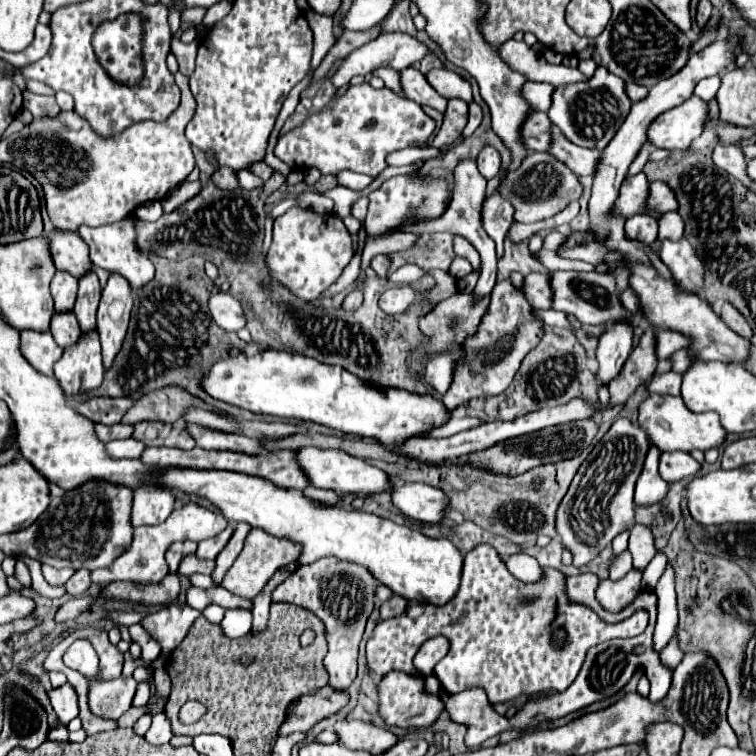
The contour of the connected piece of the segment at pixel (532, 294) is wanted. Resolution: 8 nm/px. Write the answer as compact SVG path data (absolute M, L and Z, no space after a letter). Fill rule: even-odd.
M531 273L525 279L525 297L531 303L531 307L537 309L551 309L551 275L549 273Z

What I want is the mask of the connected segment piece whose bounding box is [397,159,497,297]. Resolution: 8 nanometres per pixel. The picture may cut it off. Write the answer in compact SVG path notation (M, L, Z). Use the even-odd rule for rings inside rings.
M463 159L457 163L455 167L455 195L449 203L449 209L445 211L445 215L441 215L439 219L429 219L429 221L421 221L421 223L415 223L415 225L407 225L407 227L401 227L397 231L403 231L403 233L415 233L415 235L423 235L423 233L435 233L435 231L447 231L451 235L461 235L463 239L467 239L481 255L481 277L479 277L479 283L475 287L475 295L477 297L483 297L483 295L489 295L493 291L493 285L495 285L495 279L497 279L497 255L495 255L495 243L489 241L489 235L485 233L485 229L481 229L481 217L477 217L477 209L481 209L481 201L485 199L485 185L487 181L481 177L481 173L477 171L477 163L473 159Z

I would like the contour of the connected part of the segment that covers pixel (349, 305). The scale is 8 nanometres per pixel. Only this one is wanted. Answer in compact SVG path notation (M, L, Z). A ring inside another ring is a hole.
M357 289L351 295L347 295L347 299L343 301L343 309L345 311L355 311L355 309L361 307L361 303L363 303L363 293L361 293L361 289Z

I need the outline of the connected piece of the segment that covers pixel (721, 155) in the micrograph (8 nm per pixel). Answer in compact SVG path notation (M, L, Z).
M715 145L713 149L713 163L749 187L751 181L745 177L745 161L747 159L737 145Z

